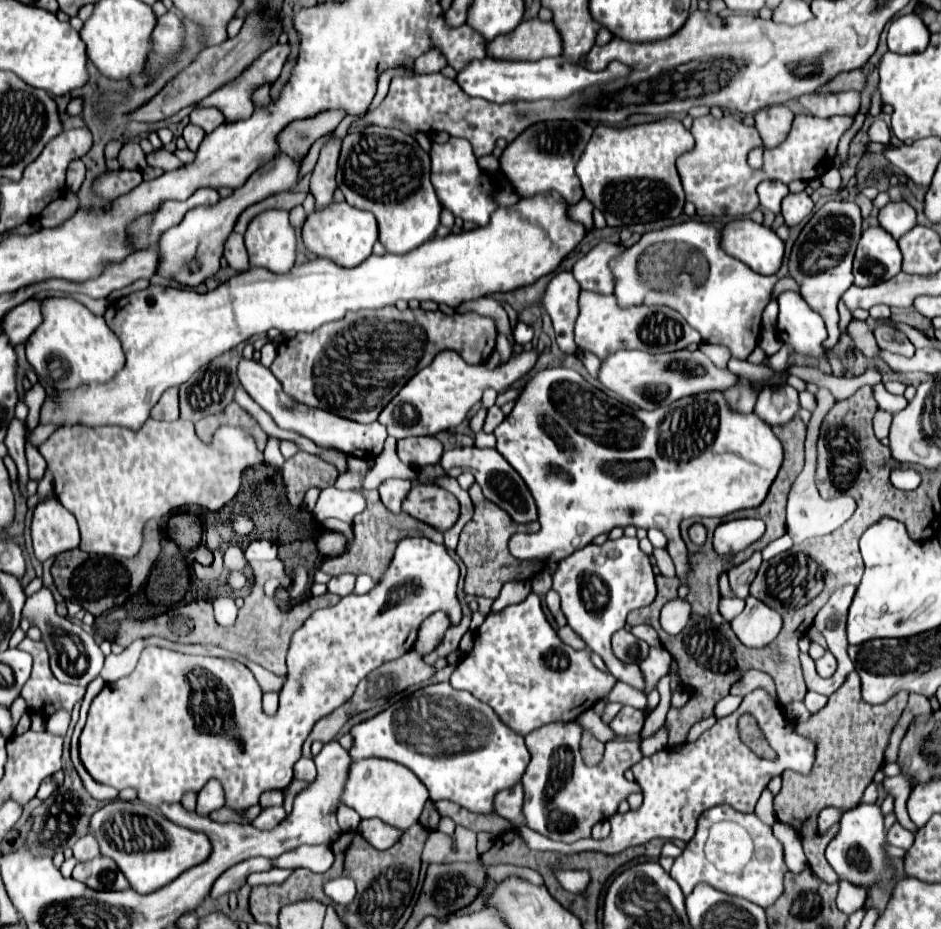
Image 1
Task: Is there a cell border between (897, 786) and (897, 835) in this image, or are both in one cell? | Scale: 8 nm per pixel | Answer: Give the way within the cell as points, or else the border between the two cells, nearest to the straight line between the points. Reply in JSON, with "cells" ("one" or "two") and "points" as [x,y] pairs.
{"cells":"two","points":[[897,822],[900,823],[900,825],[903,825],[906,829],[915,832]]}

